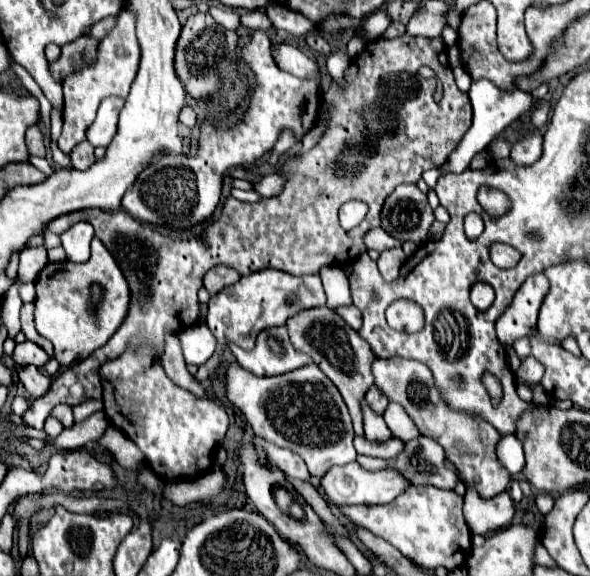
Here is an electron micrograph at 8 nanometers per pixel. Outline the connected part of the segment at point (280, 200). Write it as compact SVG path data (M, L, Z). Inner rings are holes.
M406 33L392 41L374 39L354 57L346 81L346 91L330 87L330 91L324 93L324 105L332 105L326 135L314 149L280 167L286 177L284 189L258 203L244 203L228 197L220 217L203 225L199 234L193 227L185 229L177 238L168 237L124 211L114 213L102 209L74 211L48 225L48 231L58 235L78 221L88 221L94 227L96 237L118 261L130 285L130 309L126 321L122 321L104 347L96 349L88 359L62 369L52 379L50 391L36 399L22 417L26 425L44 429L46 417L58 403L80 403L88 397L102 399L100 367L106 361L118 359L128 347L146 343L158 353L164 353L164 337L168 333L178 335L198 323L198 289L202 287L204 273L216 265L228 265L240 275L268 267L304 275L318 273L324 265L342 267L354 263L368 251L364 233L380 227L380 211L386 197L402 183L416 185L426 169L444 165L472 125L470 99L454 83L446 47L440 37L426 39ZM424 65L430 67L436 77L420 77L418 69ZM436 81L442 81L444 87L440 103L434 101ZM352 199L368 203L370 211L356 229L344 231L338 223L338 209ZM76 383L80 383L80 399L72 395L72 385Z

